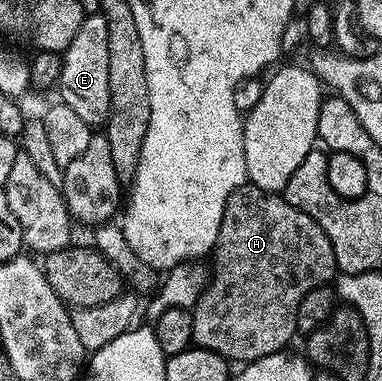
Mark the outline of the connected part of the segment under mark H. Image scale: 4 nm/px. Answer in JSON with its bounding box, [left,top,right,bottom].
[190,183,338,362]

